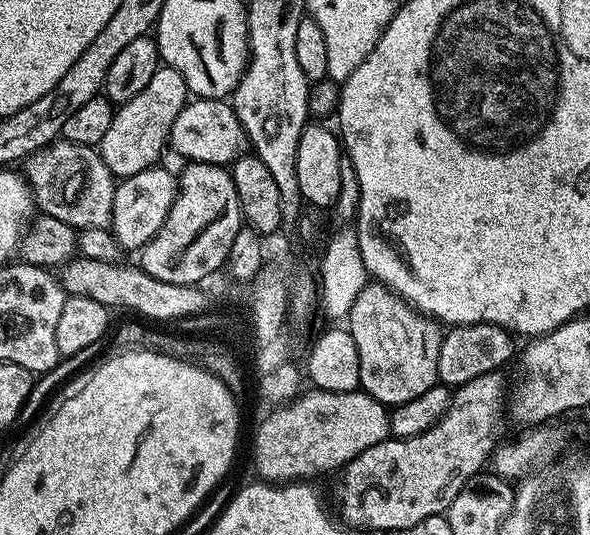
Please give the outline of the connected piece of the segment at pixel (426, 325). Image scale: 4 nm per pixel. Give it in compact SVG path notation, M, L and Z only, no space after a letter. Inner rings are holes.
M369 283L360 291L348 316L348 328L352 339L356 339L356 352L360 355L361 392L372 395L381 405L393 407L408 403L412 399L420 399L424 391L439 384L436 362L440 359L443 326L433 317L419 313L388 286Z

